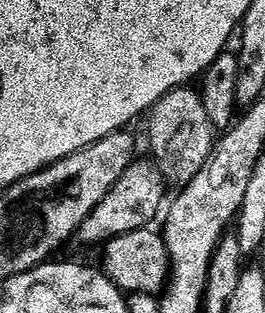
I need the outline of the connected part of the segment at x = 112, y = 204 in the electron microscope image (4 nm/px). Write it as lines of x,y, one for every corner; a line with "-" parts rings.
135,160
128,167
128,171
124,171
124,175
120,175
116,187
112,187
112,191
108,191
108,195
104,195
104,199
98,204
96,211
92,211
92,215
88,215
88,219
84,219
84,223
80,223
76,241
82,245
102,247
113,237
153,226
155,224
154,216
158,212
158,216
163,212
164,202
167,200
166,190
168,190
167,181
153,160

